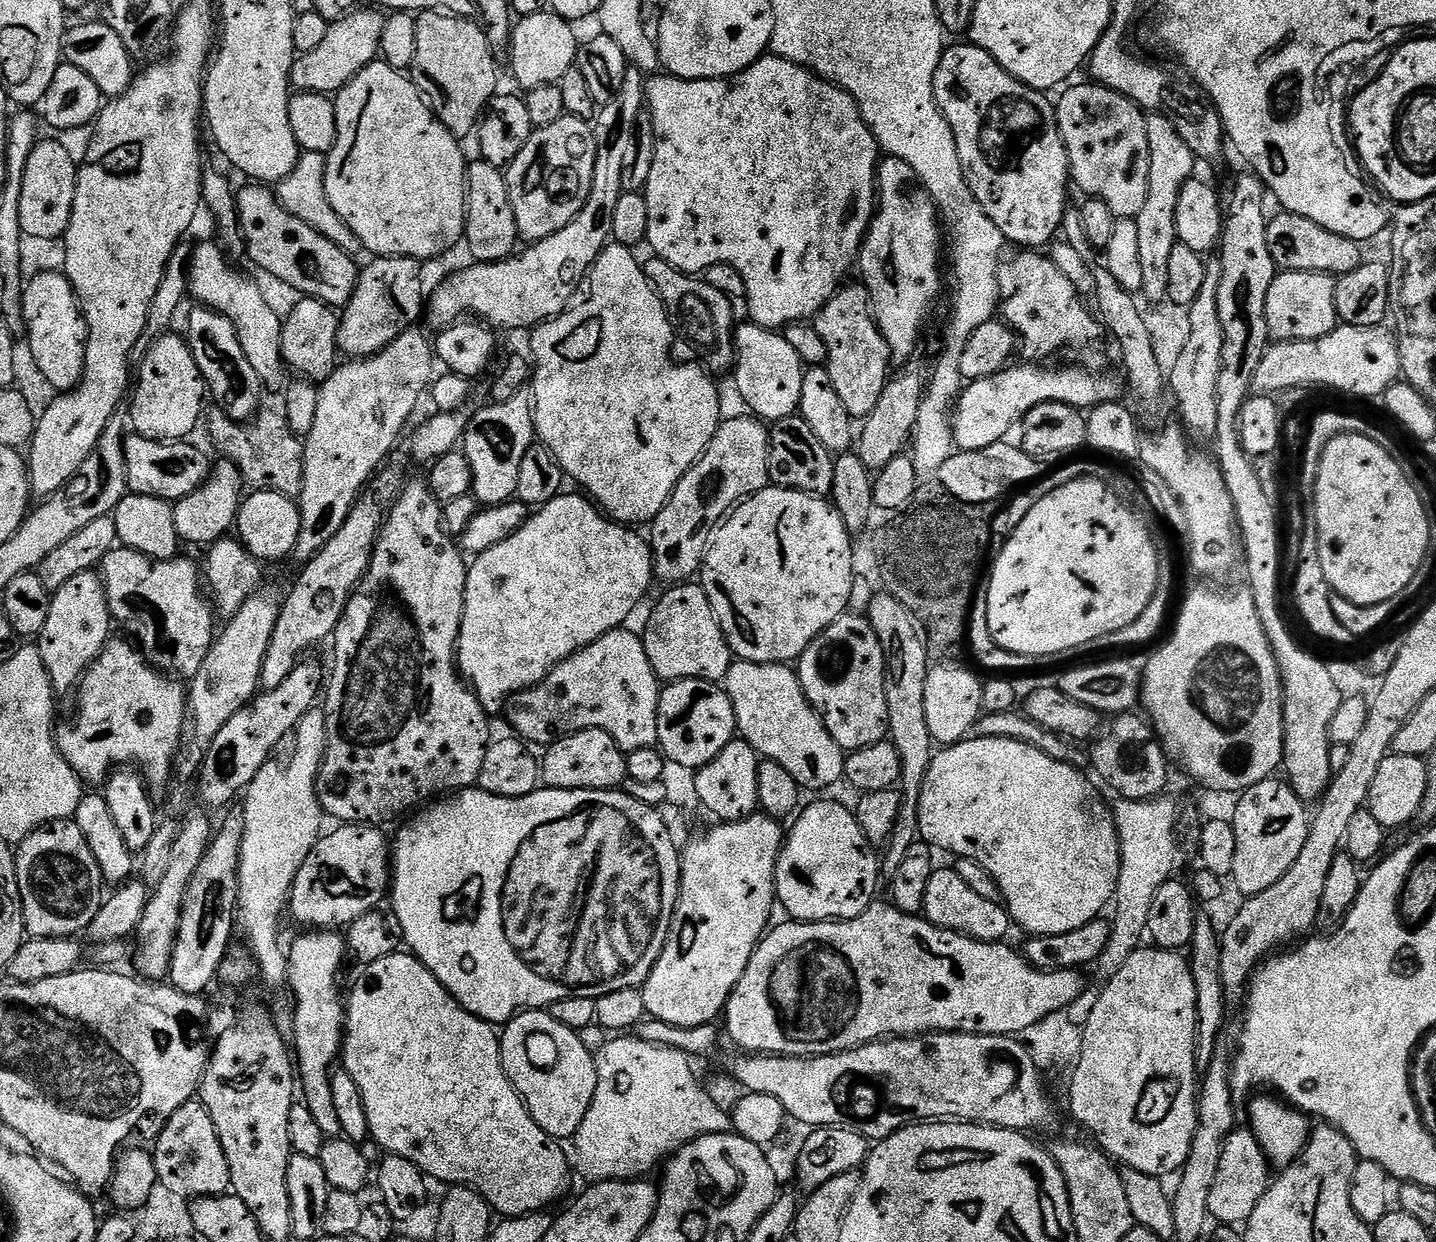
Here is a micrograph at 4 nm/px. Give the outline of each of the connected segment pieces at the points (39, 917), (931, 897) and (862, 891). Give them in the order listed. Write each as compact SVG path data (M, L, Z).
M75 819L55 820L42 825L18 845L15 853L16 877L20 901L24 907L24 927L27 935L42 938L79 937L88 929L90 922L94 922L100 905L104 903L106 885L104 875L98 870L98 862L94 862L94 854L90 854L90 846L86 846L86 838L82 838L82 830L78 830Z
M955 867L939 868L926 885L926 902L922 913L923 919L930 921L934 926L981 940L987 944L1003 941L1010 929L1008 909L1003 903L995 904L966 886L962 878L958 878Z
M820 800L804 810L791 821L792 829L787 829L776 863L779 907L784 907L796 922L858 918L877 899L876 887L882 881L877 849L862 834L862 826L849 805L847 808L836 800Z

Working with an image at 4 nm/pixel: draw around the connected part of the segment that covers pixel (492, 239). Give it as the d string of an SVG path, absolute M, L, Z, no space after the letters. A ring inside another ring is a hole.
M479 158L473 160L468 164L466 181L464 240L473 261L494 264L498 260L508 259L517 251L520 240L518 222L514 222L514 206L510 202L507 175L490 162Z

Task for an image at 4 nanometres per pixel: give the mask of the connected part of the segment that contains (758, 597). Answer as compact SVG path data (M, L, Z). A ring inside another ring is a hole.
M769 486L756 492L746 500L741 500L713 530L708 537L708 547L704 549L704 562L700 565L698 583L703 588L714 614L718 618L724 637L739 659L749 660L755 664L788 664L799 661L800 655L826 630L838 617L849 611L850 590L854 583L852 577L852 540L853 533L842 522L835 507L827 499L811 496L805 492L795 492L789 488Z

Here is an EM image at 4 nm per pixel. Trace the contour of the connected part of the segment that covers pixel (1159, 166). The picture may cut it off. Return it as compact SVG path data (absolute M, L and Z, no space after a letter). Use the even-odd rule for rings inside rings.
M1152 114L1148 116L1146 122L1146 138L1150 138L1150 190L1146 194L1146 206L1142 206L1140 213L1136 215L1136 225L1138 226L1138 259L1142 262L1142 286L1140 292L1152 304L1165 303L1168 300L1170 290L1170 253L1176 245L1176 215L1178 214L1178 194L1182 194L1182 186L1193 179L1192 172L1198 167L1196 156L1182 142L1178 130L1174 130L1174 122L1163 114Z

